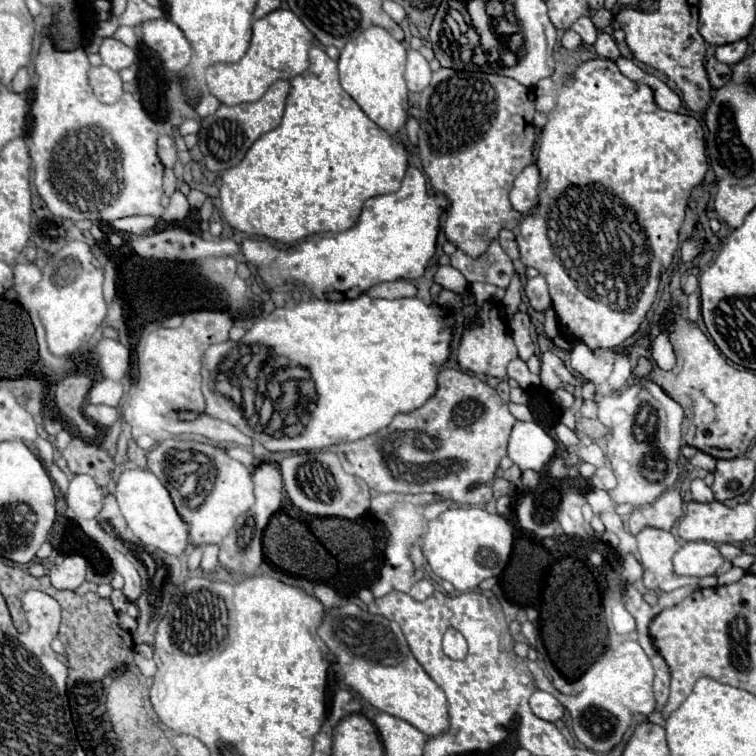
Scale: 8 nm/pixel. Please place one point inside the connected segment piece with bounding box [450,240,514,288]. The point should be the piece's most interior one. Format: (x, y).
(493, 266)

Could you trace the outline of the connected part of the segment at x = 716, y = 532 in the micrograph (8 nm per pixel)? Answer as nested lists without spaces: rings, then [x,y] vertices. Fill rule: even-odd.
[[[688,502],[686,516],[678,524],[678,534],[682,540],[702,540],[702,542],[720,542],[734,544],[750,538],[738,538],[732,530],[732,508],[722,502]]]

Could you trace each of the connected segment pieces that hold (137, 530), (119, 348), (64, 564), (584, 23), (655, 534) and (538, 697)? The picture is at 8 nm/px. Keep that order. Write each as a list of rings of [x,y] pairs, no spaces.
[[[126,470],[120,474],[116,492],[114,492],[118,506],[130,526],[130,530],[146,544],[154,546],[162,552],[168,552],[172,556],[182,556],[190,544],[190,526],[182,520],[176,506],[172,504],[172,498],[166,490],[166,486],[150,472],[150,470]]]
[[[100,340],[96,346],[98,364],[106,378],[122,380],[130,368],[130,350],[116,340]]]
[[[74,554],[58,560],[48,576],[52,586],[58,590],[76,590],[82,586],[86,578],[86,568],[88,568],[88,562],[82,556]]]
[[[582,16],[580,20],[576,20],[576,24],[572,24],[572,30],[578,32],[584,40],[584,44],[594,44],[596,42],[596,26],[588,16]]]
[[[644,528],[636,534],[640,560],[646,570],[656,576],[672,574],[672,556],[680,548],[680,542],[668,530]]]
[[[536,690],[530,696],[530,708],[538,718],[542,718],[546,722],[556,722],[564,714],[564,706],[552,694],[542,692],[542,690]]]

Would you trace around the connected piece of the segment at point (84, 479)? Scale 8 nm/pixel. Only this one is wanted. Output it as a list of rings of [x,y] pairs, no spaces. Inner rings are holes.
[[[78,474],[70,480],[66,502],[76,518],[96,518],[102,508],[102,490],[92,476]]]

